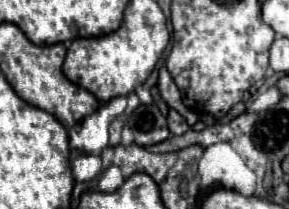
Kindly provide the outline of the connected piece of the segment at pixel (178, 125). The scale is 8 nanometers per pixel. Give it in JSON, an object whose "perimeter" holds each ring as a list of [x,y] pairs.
{"perimeter":[[[170,109],[170,113],[168,113],[168,129],[170,129],[172,135],[182,135],[182,133],[186,133],[190,127],[188,127],[186,119],[184,119],[176,109]]]}

